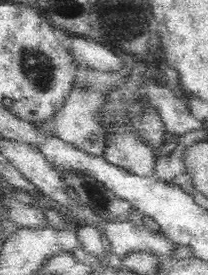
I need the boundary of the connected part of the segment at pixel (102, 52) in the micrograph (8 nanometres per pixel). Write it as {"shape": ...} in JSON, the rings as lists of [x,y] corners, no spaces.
{"shape":[[[69,34],[70,52],[76,61],[81,61],[85,67],[93,70],[119,70],[123,58],[115,54],[105,44],[88,36]]]}

